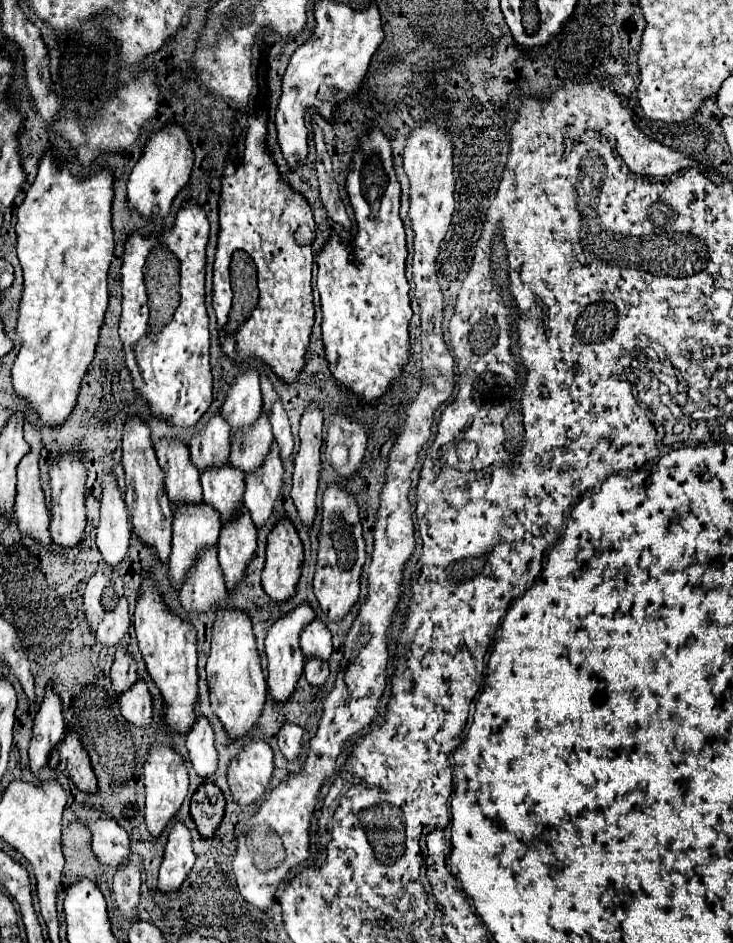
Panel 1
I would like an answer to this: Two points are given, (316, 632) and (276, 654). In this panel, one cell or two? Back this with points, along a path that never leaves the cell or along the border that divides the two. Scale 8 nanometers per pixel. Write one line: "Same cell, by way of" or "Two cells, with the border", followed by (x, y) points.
Two cells, with the border (306, 659), (299, 645), (300, 636), (309, 626), (309, 623), (312, 623), (316, 618)

